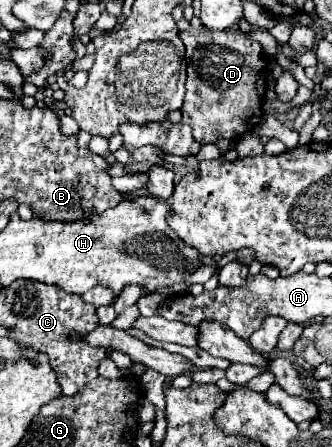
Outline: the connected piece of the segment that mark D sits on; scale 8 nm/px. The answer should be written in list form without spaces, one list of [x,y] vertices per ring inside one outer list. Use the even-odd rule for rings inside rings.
[[[188,28],[180,32],[186,46],[186,98],[182,108],[182,122],[194,132],[194,138],[202,144],[210,144],[216,136],[226,140],[238,140],[250,132],[256,122],[252,120],[252,106],[260,104],[266,92],[264,72],[268,62],[262,56],[262,46],[242,34],[206,32]]]

